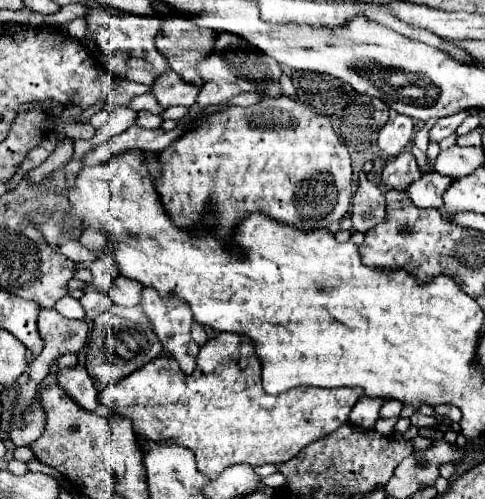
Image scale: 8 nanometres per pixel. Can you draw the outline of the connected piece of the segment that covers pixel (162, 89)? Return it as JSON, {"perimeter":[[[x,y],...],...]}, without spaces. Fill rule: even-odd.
{"perimeter":[[[169,70],[167,74],[155,78],[155,82],[151,84],[151,94],[157,98],[157,102],[163,108],[171,108],[171,106],[193,106],[195,98],[197,98],[197,86],[185,84],[179,74],[175,74],[173,70]]]}

